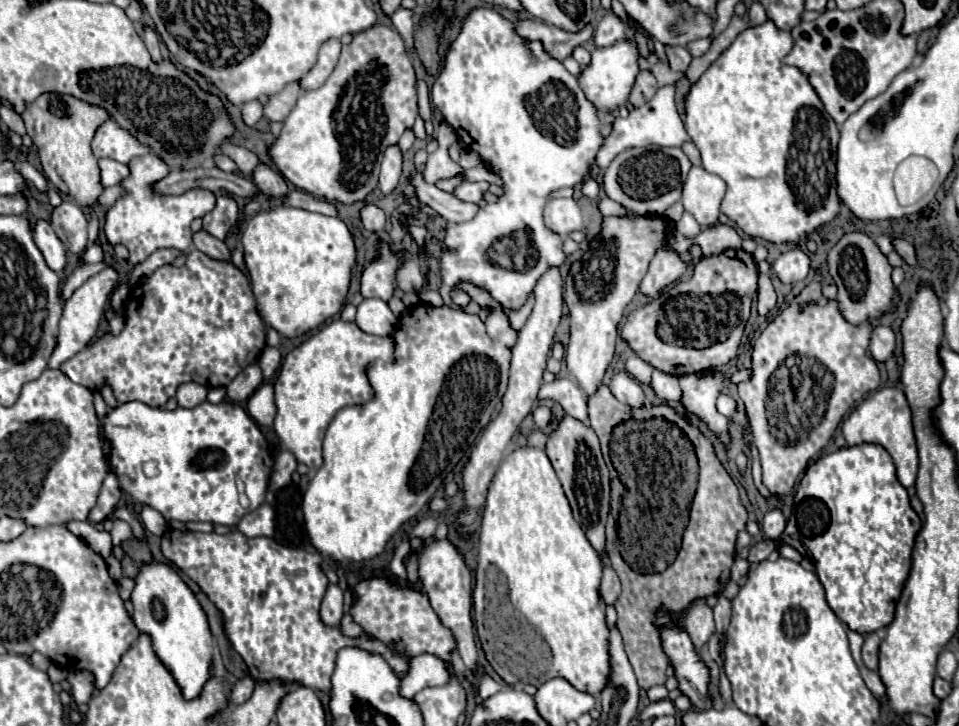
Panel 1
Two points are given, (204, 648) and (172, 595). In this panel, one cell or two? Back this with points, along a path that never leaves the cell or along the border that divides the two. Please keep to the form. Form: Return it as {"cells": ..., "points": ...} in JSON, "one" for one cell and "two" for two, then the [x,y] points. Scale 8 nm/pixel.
{"cells":"one","points":[[200,643],[177,617]]}

